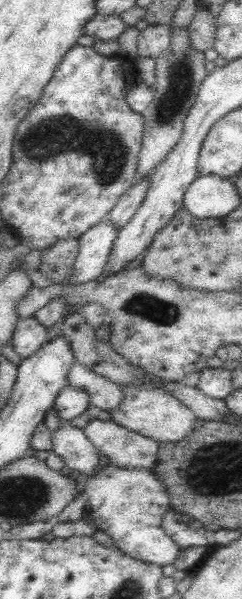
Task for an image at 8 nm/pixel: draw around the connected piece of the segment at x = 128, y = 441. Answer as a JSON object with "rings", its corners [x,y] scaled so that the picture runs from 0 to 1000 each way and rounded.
{"rings":[[[372,699],[343,715],[355,731],[426,758],[442,783],[632,781],[657,740],[459,701]]]}

